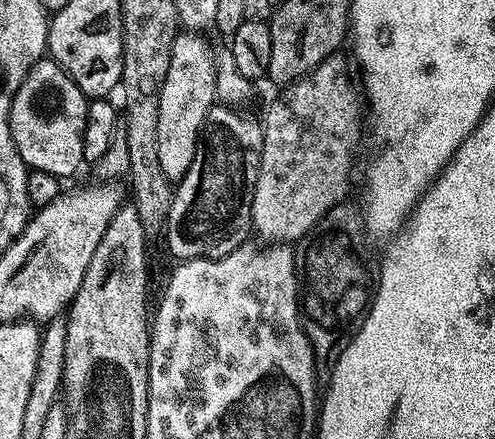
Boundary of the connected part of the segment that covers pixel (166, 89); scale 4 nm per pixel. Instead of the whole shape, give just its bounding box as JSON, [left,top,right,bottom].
[158,28,218,184]

